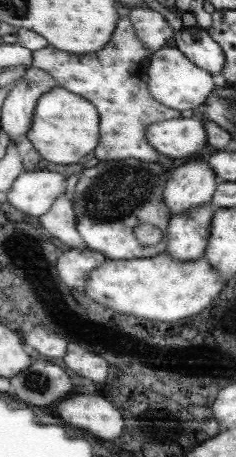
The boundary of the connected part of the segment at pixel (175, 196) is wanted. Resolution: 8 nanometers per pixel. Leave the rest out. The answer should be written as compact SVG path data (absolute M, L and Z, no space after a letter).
M207 154L180 163L184 165L172 173L164 190L164 201L172 215L180 215L188 209L211 203L210 199L220 182L208 163Z

